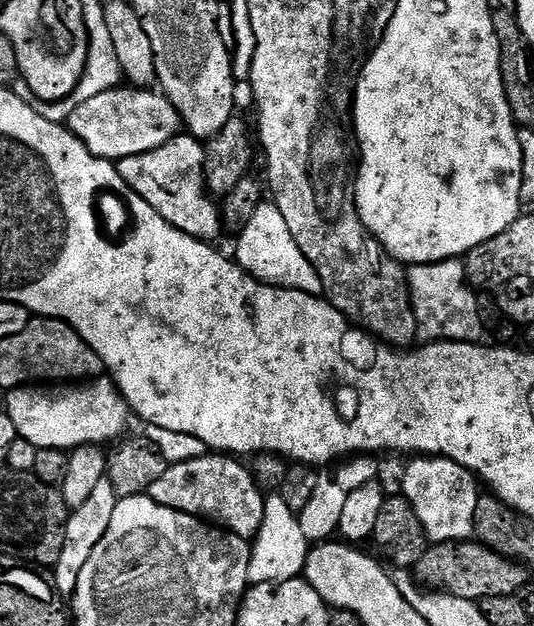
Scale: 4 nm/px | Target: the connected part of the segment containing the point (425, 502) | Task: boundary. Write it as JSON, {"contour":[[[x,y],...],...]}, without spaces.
{"contour":[[[418,455],[411,461],[414,462],[402,477],[400,493],[416,511],[427,538],[434,543],[471,540],[474,537],[476,503],[480,496],[477,476],[447,457]]]}

